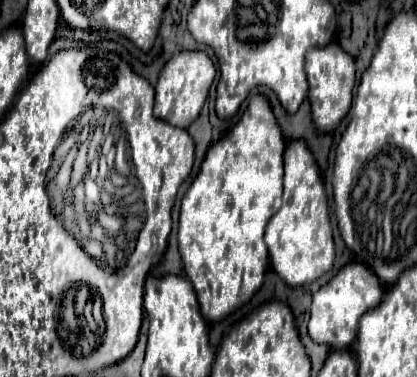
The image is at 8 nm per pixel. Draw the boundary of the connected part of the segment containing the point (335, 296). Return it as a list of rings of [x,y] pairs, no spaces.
[[[358,262],[346,264],[328,284],[324,284],[312,298],[310,306],[310,322],[308,334],[318,344],[328,344],[330,348],[348,348],[350,342],[356,338],[358,320],[364,312],[378,306],[382,300],[384,286],[378,282],[374,272]]]

